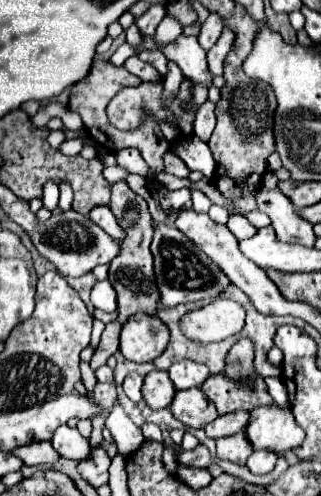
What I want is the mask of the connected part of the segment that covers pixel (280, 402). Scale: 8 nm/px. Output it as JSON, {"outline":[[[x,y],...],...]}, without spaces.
{"outline":[[[265,378],[267,382],[267,388],[269,388],[269,394],[273,396],[275,404],[277,406],[289,406],[289,400],[287,400],[287,388],[283,384],[281,378]]]}

